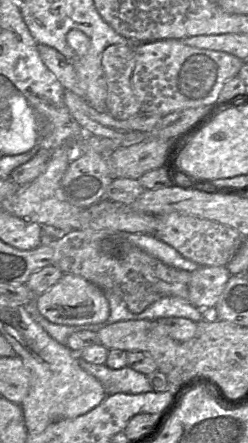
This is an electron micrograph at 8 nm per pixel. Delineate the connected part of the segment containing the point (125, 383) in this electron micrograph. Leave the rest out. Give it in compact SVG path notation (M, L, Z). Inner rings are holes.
M78 357L83 370L94 376L103 386L106 395L115 393L140 394L153 391L147 376L127 366L111 369L104 364L96 365Z

